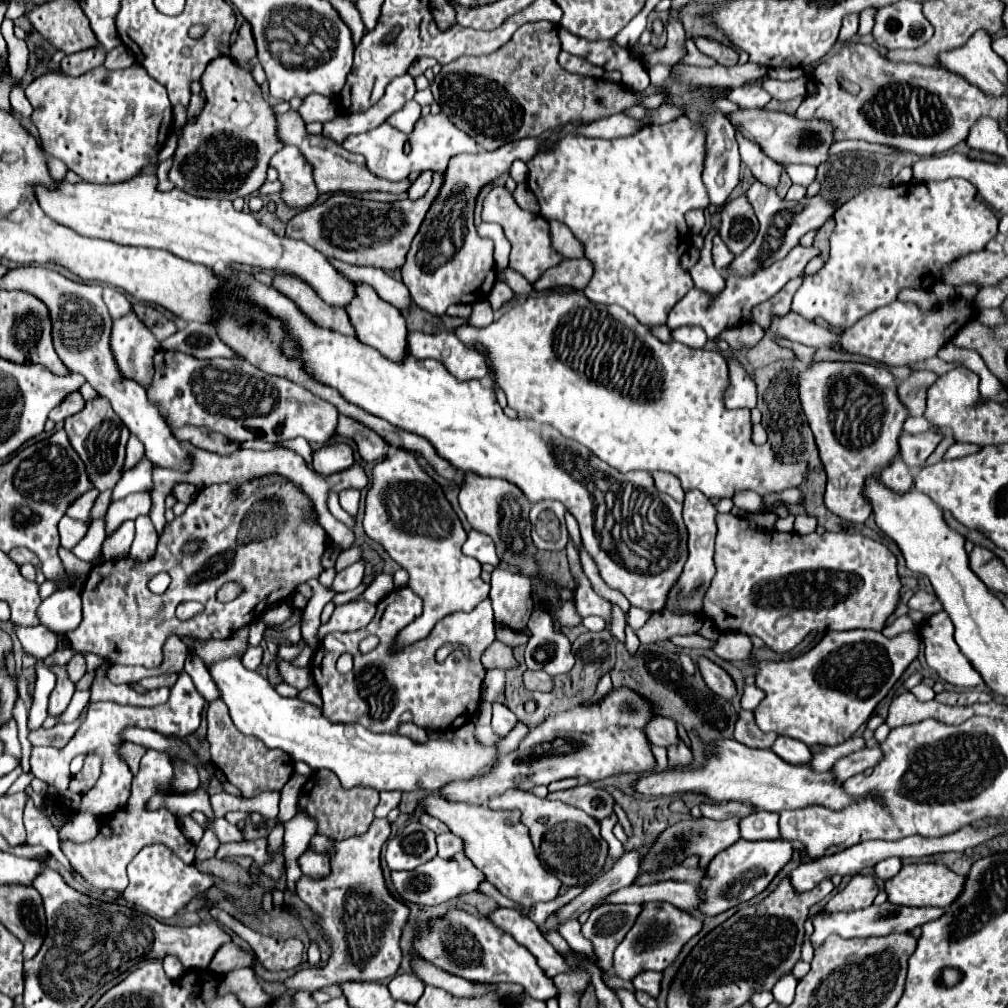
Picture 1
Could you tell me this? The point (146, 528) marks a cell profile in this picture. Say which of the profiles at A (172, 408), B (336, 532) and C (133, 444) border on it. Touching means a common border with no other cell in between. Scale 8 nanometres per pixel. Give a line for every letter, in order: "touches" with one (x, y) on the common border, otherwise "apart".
A: apart
B: touches (153, 524)
C: apart

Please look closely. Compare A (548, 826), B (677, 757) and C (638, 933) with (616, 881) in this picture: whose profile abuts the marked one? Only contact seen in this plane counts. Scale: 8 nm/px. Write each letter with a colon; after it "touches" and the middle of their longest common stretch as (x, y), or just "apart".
A: touches (595, 877)
B: apart
C: apart

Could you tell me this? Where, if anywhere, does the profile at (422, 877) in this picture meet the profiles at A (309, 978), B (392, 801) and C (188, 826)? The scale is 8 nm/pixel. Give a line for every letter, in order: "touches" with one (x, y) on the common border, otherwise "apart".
A: touches (398, 898)
B: apart
C: apart

